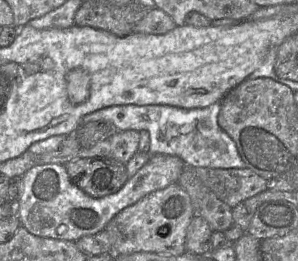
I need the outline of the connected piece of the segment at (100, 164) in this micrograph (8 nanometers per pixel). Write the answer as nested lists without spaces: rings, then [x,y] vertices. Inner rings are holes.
[[[112,157],[77,158],[64,166],[71,182],[93,198],[118,192],[129,179],[125,164]]]

